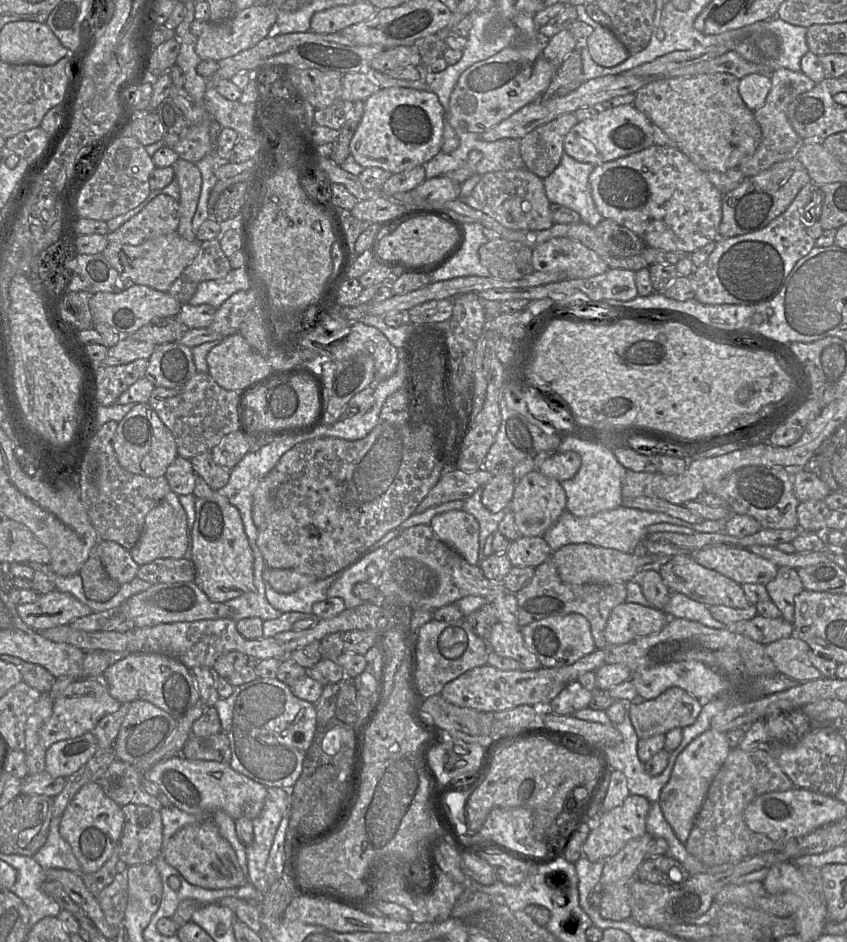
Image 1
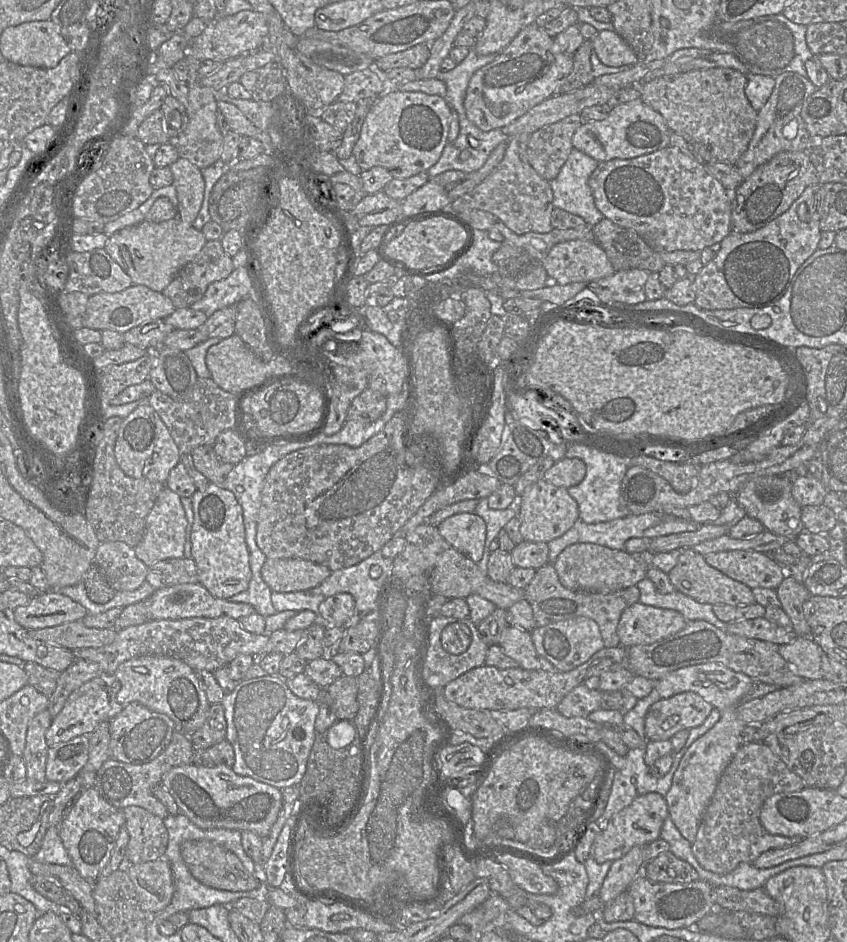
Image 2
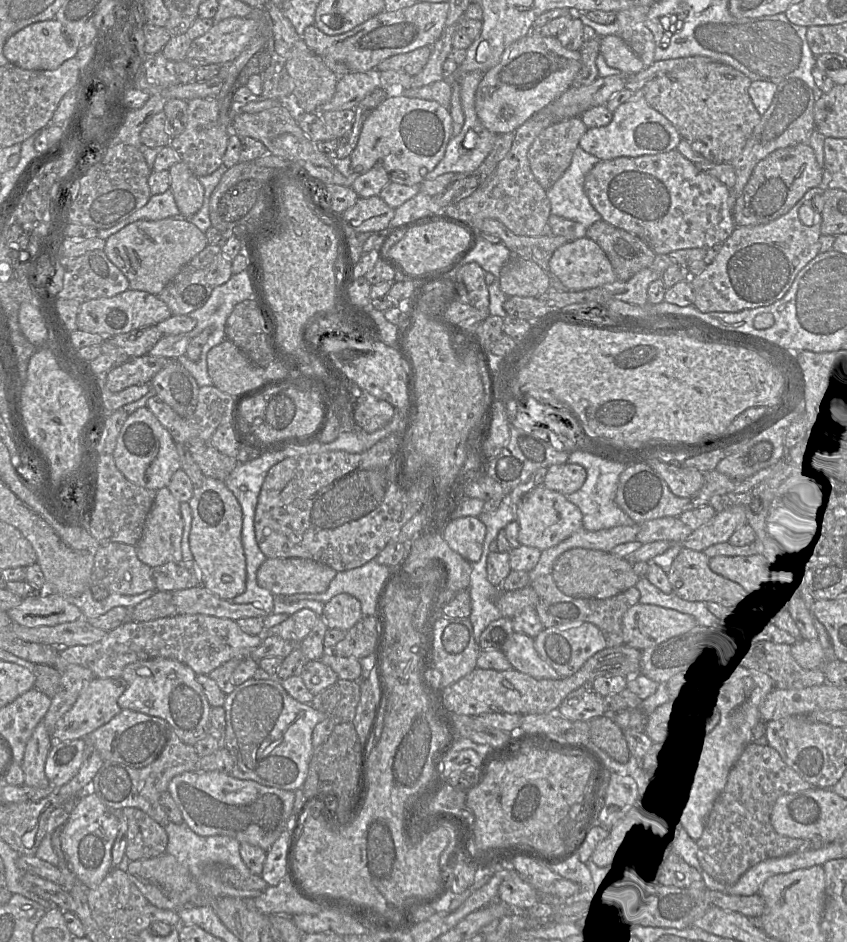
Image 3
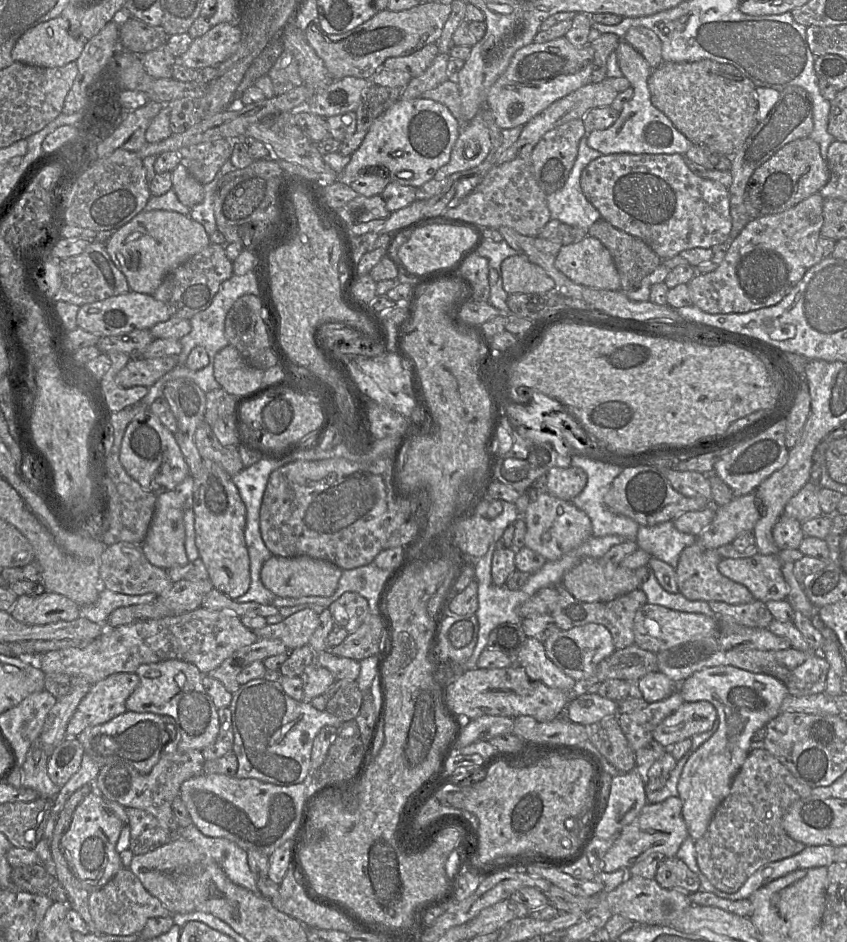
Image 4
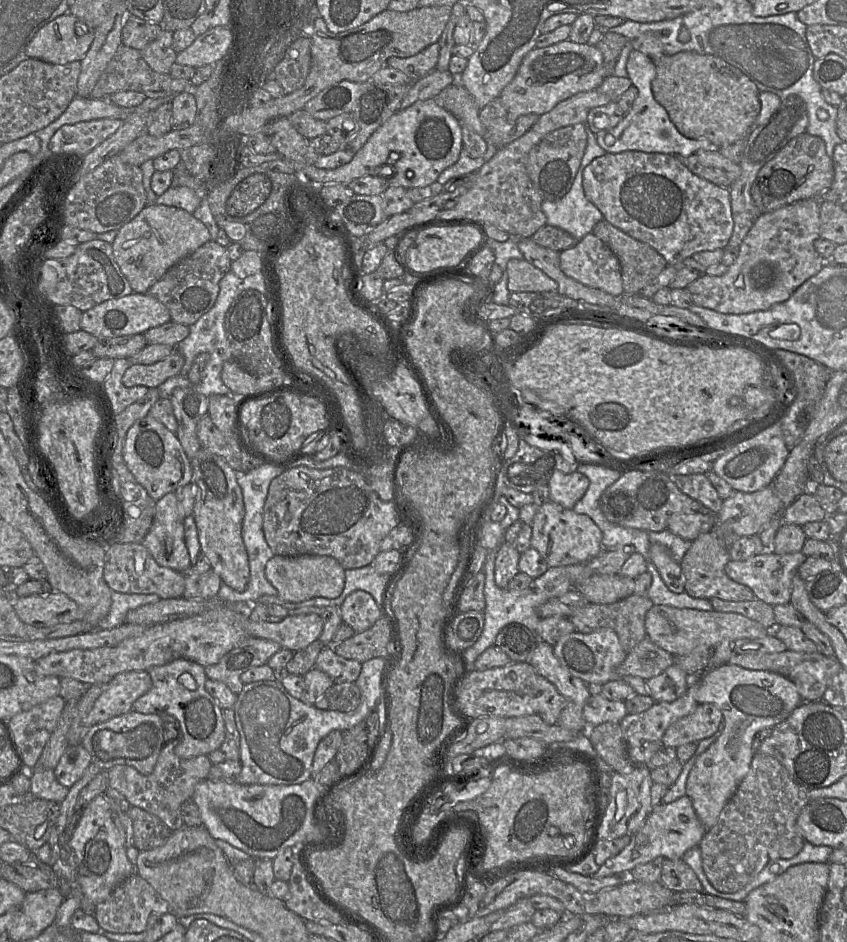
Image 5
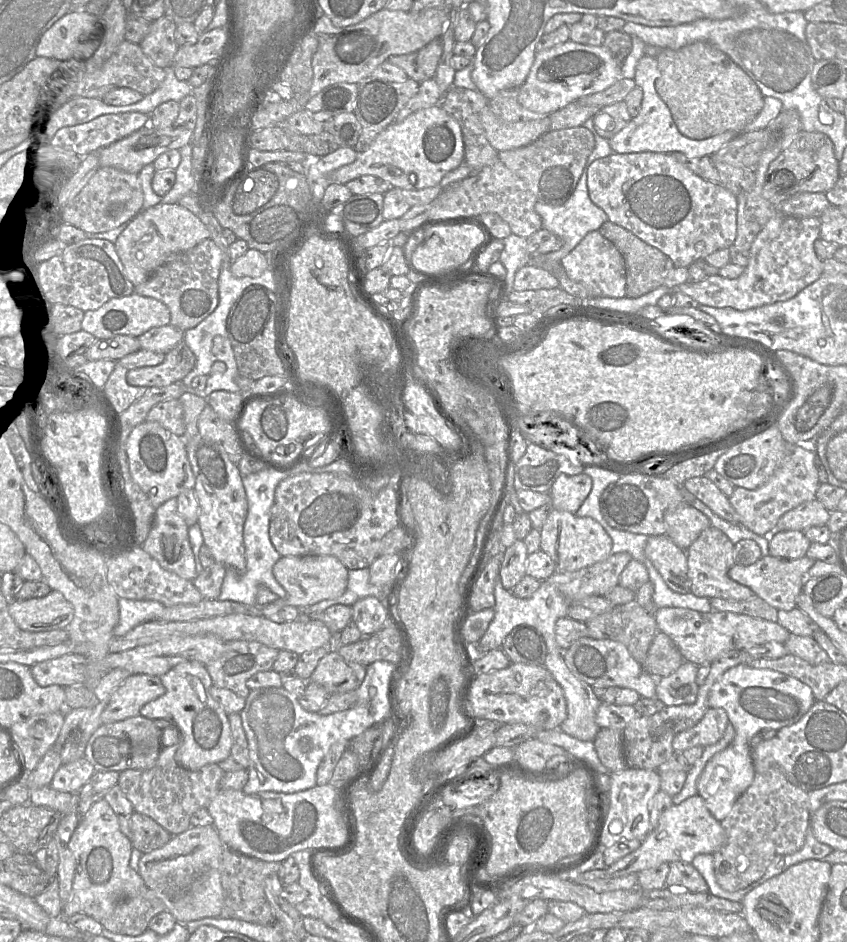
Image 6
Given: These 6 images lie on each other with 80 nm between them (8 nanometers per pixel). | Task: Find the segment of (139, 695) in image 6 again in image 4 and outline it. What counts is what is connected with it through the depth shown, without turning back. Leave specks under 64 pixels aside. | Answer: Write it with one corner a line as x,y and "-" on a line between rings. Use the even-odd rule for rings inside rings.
116,673
90,686
71,717
66,738
77,738
86,728
100,725
127,711
127,698
139,684
135,673

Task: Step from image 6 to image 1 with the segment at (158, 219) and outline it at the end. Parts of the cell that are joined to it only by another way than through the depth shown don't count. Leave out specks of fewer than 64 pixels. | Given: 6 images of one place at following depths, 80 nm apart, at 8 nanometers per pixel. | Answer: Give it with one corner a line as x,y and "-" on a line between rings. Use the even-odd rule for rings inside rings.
177,231
152,237
140,245
108,243
102,254
109,263
126,279
134,284
145,285
155,290
168,292
173,282
193,261
202,242
188,241

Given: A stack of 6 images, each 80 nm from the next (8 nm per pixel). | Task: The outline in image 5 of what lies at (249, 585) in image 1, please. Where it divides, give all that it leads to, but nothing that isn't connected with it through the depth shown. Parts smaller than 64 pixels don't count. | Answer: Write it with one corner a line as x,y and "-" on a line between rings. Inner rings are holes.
200,448
190,459
195,487
193,517
196,523
200,550
208,559
213,570
221,581
237,592
246,589
250,571
247,552
242,540
242,521
245,516
243,494
237,482
237,473
226,461

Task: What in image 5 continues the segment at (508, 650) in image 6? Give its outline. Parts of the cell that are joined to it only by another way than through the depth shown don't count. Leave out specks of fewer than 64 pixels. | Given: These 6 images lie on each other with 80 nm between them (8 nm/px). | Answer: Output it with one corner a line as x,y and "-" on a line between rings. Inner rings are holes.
508,624
498,633
494,646
503,651
512,662
528,662
539,641
536,630
521,624

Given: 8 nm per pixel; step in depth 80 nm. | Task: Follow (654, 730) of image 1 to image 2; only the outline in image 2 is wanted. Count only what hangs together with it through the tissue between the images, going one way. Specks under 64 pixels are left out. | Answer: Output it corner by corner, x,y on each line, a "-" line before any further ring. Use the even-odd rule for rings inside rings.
682,692
655,702
645,716
648,741
671,740
680,730
703,724
714,707
694,692

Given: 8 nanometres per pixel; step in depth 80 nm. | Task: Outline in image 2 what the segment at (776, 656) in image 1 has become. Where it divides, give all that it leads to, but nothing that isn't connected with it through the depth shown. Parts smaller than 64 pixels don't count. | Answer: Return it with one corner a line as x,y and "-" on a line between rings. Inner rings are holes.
796,636
792,642
779,645
778,651
804,680
823,677
821,669
823,653
810,637

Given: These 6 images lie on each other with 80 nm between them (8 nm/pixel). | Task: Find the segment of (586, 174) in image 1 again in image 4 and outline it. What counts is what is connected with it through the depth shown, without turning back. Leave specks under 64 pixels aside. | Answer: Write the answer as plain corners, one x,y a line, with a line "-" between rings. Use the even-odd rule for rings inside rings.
585,130
578,148
575,164
564,186
547,195
547,204
551,219
588,230
592,224
602,218
600,212
585,197
580,178
583,169
602,154
589,147
587,138
591,131

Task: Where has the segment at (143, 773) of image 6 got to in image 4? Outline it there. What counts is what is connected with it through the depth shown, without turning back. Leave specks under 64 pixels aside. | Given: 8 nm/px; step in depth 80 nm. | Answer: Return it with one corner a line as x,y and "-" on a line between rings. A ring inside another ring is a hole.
179,740
169,742
150,773
141,774
126,764
108,764
101,767
94,782
96,789
105,800
119,803
125,808
138,808
153,815
159,823
174,834
180,826
172,810
172,802
180,796
180,788
186,780
203,773
205,758
199,750
178,750

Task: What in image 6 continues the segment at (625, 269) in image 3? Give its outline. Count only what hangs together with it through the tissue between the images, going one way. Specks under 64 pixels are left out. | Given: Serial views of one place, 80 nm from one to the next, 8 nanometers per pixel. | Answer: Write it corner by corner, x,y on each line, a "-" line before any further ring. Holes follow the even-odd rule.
609,220
601,225
599,232
619,249
625,259
626,296
629,298
638,298
657,289
663,285
669,272
674,268
670,258
660,250
645,243
632,232

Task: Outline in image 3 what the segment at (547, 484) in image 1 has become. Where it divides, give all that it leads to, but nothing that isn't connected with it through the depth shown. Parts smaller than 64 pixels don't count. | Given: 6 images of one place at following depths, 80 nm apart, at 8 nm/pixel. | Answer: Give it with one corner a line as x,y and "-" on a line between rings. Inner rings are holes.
538,485
527,494
520,506
515,507
515,520
520,525
519,540
522,545
538,548
543,551
564,541
583,528
580,509
567,497
557,491

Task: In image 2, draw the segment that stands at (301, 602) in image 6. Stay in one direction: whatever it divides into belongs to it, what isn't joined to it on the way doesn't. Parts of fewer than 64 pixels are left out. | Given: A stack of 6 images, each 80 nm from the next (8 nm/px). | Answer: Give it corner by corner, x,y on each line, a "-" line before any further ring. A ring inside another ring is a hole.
267,558
261,568
261,577
272,591
288,593
312,589
331,572
326,566
303,559

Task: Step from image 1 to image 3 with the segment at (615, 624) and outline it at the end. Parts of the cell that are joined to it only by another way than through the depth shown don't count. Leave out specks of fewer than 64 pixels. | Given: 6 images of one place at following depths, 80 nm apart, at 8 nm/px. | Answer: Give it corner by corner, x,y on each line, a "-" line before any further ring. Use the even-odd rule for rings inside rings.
638,603
630,607
622,618
624,645
643,650
656,646
672,637
693,631
699,624
706,623
699,623
693,616
674,609

